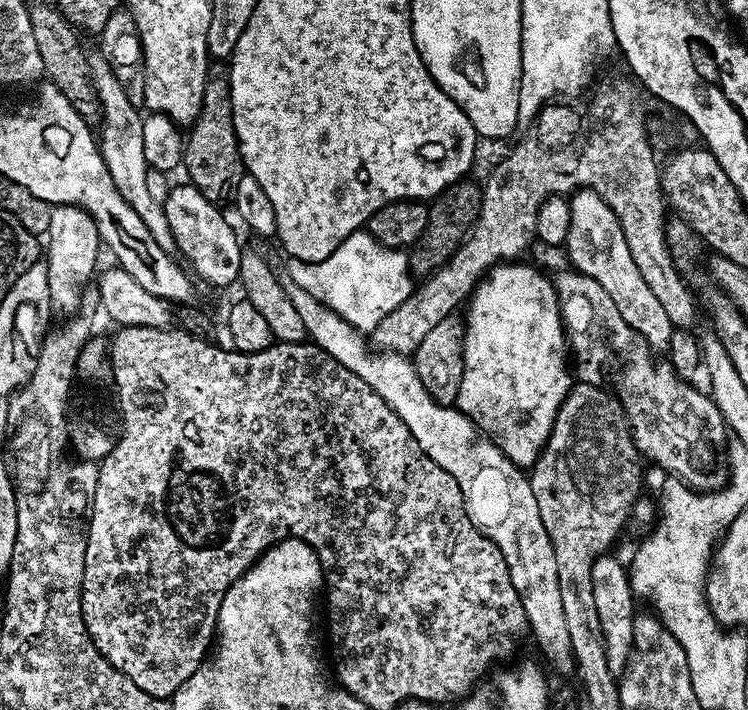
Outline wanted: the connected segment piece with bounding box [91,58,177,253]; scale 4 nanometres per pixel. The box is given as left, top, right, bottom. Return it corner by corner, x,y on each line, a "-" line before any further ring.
96,58
91,61
92,81
96,84
96,93
100,99
100,111
102,119
98,125
98,143
100,153
110,170
110,178
114,178
114,186
122,198
146,222
146,230
154,234
154,242
162,246
162,250
175,253
177,251
176,240
170,230
170,222
164,213
164,205
154,202
152,195
149,195
146,187
146,172
148,163
146,162
146,150
142,150
142,126
144,116
137,105
126,98
122,91
122,86
118,86
118,80
110,70
108,63
103,58

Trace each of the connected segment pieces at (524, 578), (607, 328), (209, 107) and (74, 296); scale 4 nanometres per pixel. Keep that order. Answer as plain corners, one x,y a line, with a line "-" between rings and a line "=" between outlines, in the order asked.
295,282
289,283
287,289
290,302
294,302
294,310
298,310
298,318
302,318
302,326
311,343
317,344
326,354
330,354
330,358
342,362
346,370
358,374
358,378
362,378
362,382
366,382
366,386
370,386
370,390
374,390
374,394
378,394
378,398
382,398
382,402
386,402
386,406
390,406
390,410
394,410
394,414
402,418
406,430
414,434
414,442
422,446
425,454
434,462
438,462
438,466
442,466
442,470
446,470
446,474
450,474
454,482
458,482
458,490
462,490
462,502
470,522
481,536
490,538
490,542
494,542
494,546
502,550
502,558
506,558
510,582
514,590
518,590
518,598
528,619
530,636
532,632
541,652
558,671
571,673
574,661
570,648
570,634
566,631
566,617
562,610
562,594
558,590
558,562
554,562
554,546
550,546
550,534
546,534
546,526
542,526
538,502
534,502
531,479
517,468
514,462
510,462
508,455
493,440
489,440
471,418
462,415
459,408
434,402
426,386
422,386
422,378
418,378
416,368
407,355
373,350
365,333
359,332
337,312
327,308
320,297
310,294
=
570,268
557,271
552,281
556,297
559,298
560,316
563,318
564,329
569,337
577,381
601,385
603,383
601,381
602,364
623,364
614,378
612,388
617,400
623,406
628,429
631,431
633,442
640,449
641,457
648,459
649,456
656,464
668,460
664,464
668,474
687,478
688,487
696,489
697,492
715,492
725,487
730,479
730,467
728,468
727,462
724,461
724,439
729,438
730,432
711,395
700,396
698,389
691,388
693,386
691,383
681,380
673,372
671,363
664,362
664,364
656,365
652,358
654,352
648,340
634,331
622,318
622,313
615,305
614,298
607,294
598,282
=
224,62
208,65
206,86
202,90
202,106
198,118
186,132
182,144
182,165
188,171
191,187
200,191
210,203
231,205
238,194
238,182
246,174
244,159
240,157
240,143
234,126
232,87
228,81
230,68
=
57,204
50,214
50,226
46,233
46,259
49,266
50,302
53,313
68,318
80,307
88,280
97,271
96,259
102,253
100,232
91,213
74,204

